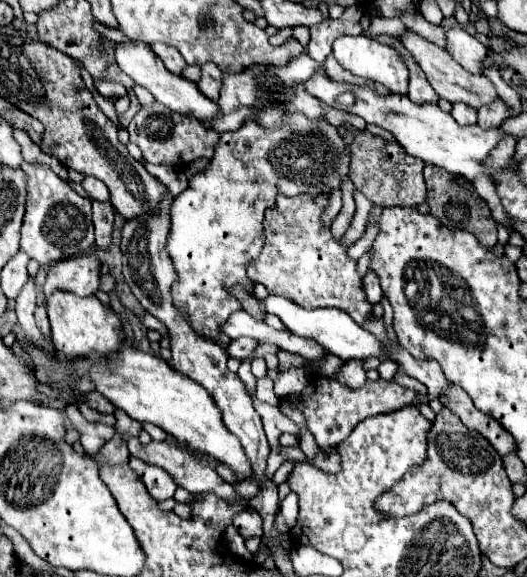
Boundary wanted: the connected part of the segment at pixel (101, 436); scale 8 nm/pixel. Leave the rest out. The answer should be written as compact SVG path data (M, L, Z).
M69 403L65 407L65 417L73 425L73 429L79 431L79 435L81 435L79 441L89 453L97 453L99 447L105 445L105 441L113 439L113 425L85 419L85 415L79 411L77 403Z

